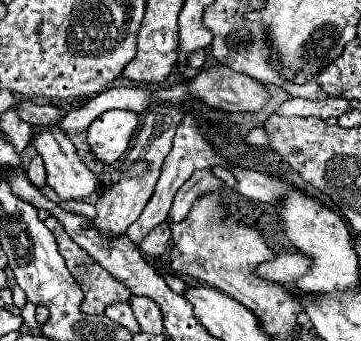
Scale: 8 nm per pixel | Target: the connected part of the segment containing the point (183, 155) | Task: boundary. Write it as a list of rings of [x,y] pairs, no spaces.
[[[185,114],[185,122],[181,122],[181,126],[177,126],[177,134],[175,134],[175,140],[173,140],[173,150],[169,152],[169,156],[167,156],[165,162],[163,162],[161,176],[159,176],[159,180],[157,180],[155,192],[153,192],[149,204],[145,206],[143,214],[127,228],[127,238],[129,238],[135,246],[139,246],[139,242],[141,242],[159,222],[163,222],[163,220],[167,218],[167,212],[169,212],[169,208],[171,208],[171,200],[173,200],[175,192],[183,186],[185,178],[189,178],[189,176],[191,176],[195,170],[199,170],[199,168],[211,168],[211,166],[217,166],[217,164],[223,166],[223,168],[227,168],[227,170],[233,170],[233,164],[231,164],[225,156],[217,154],[217,152],[213,150],[213,146],[203,138],[201,130],[197,130],[197,122],[193,122],[193,114]]]

